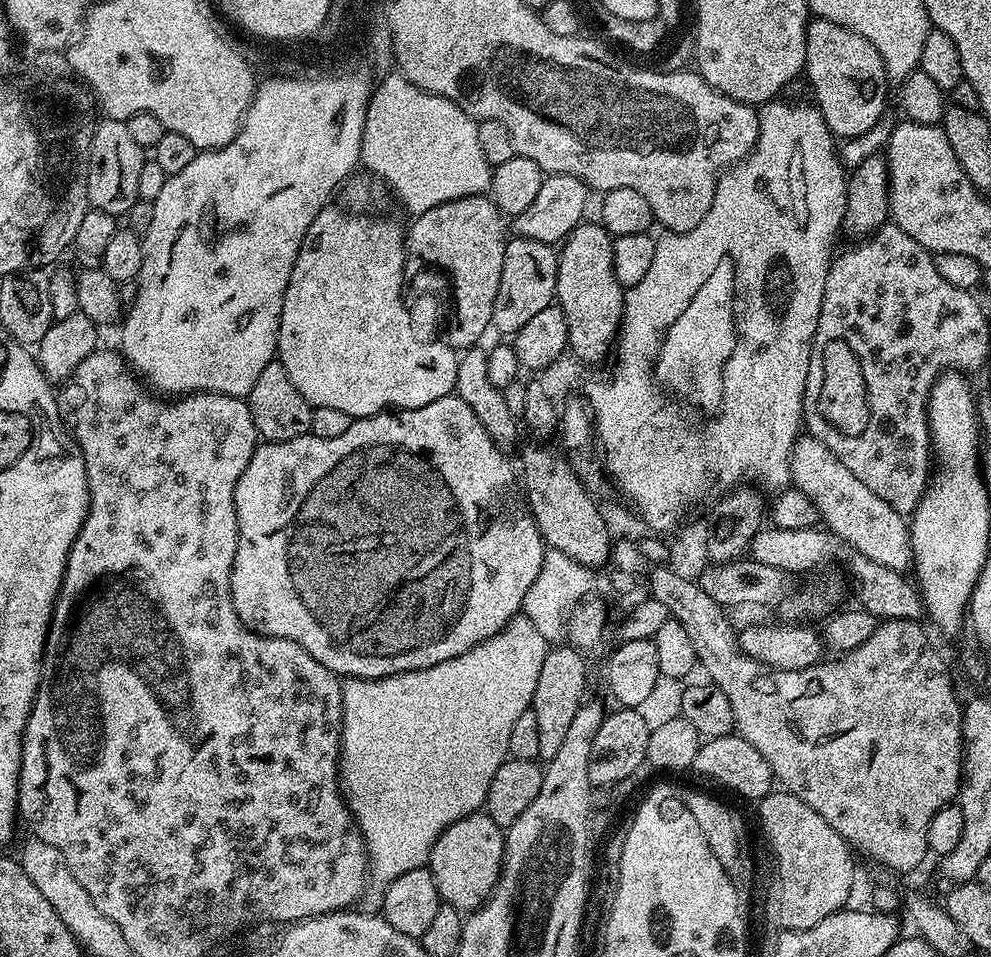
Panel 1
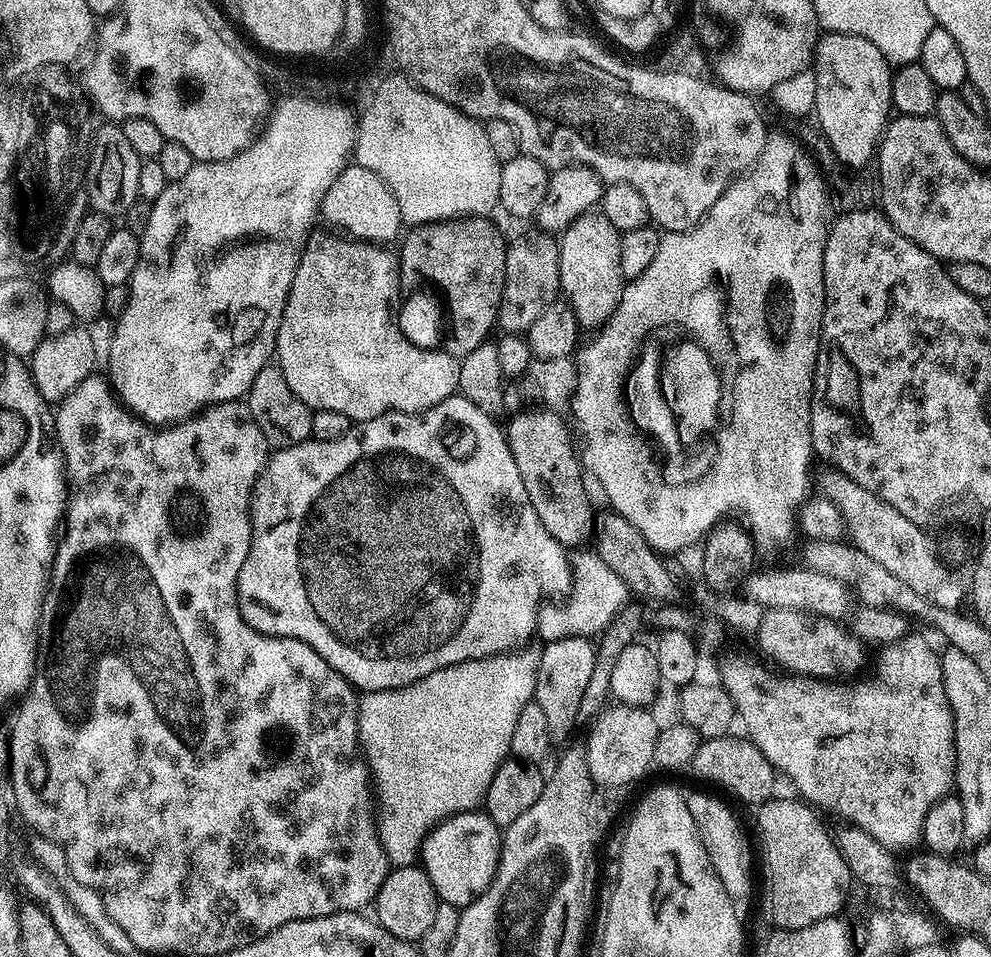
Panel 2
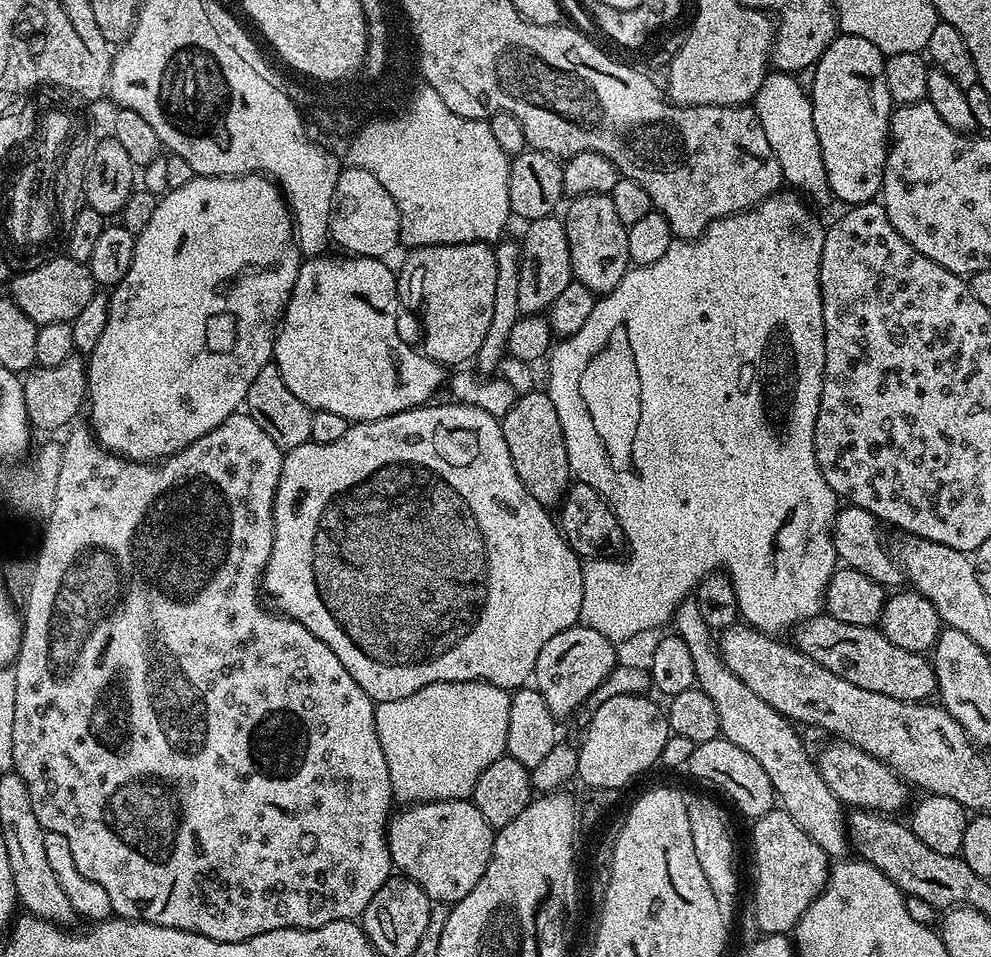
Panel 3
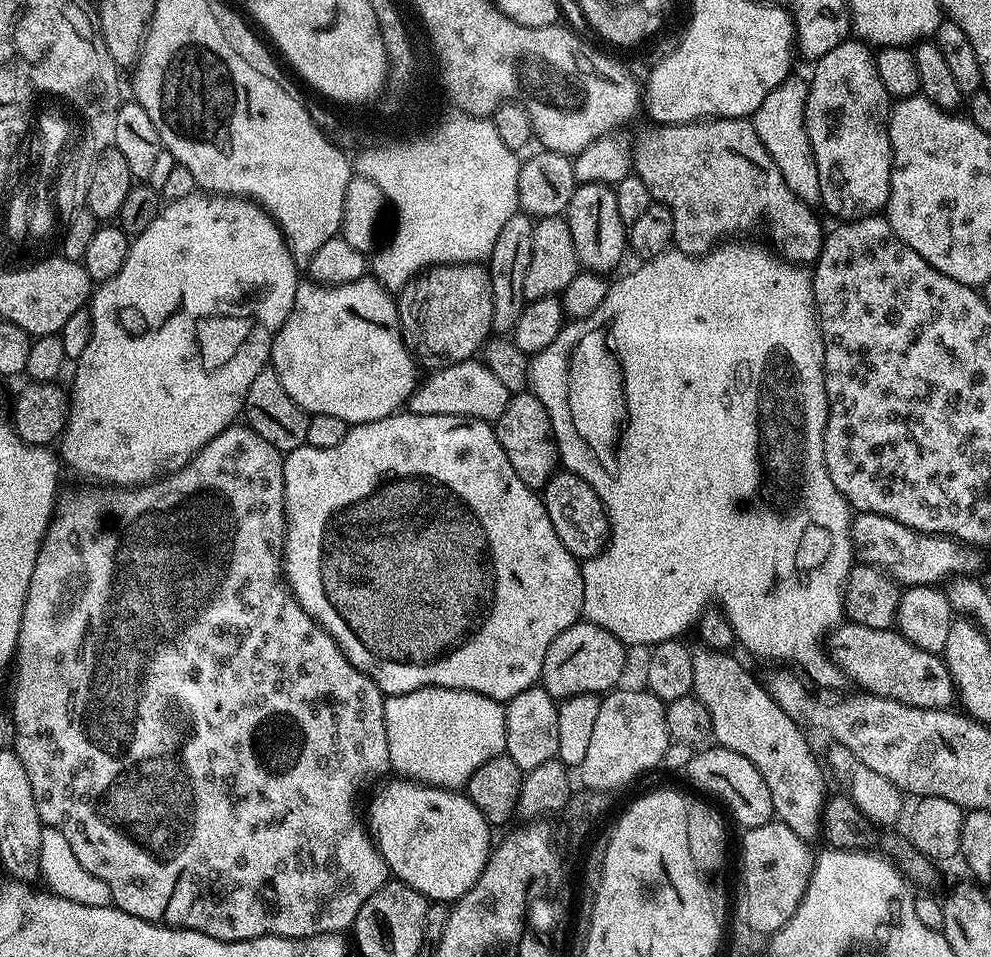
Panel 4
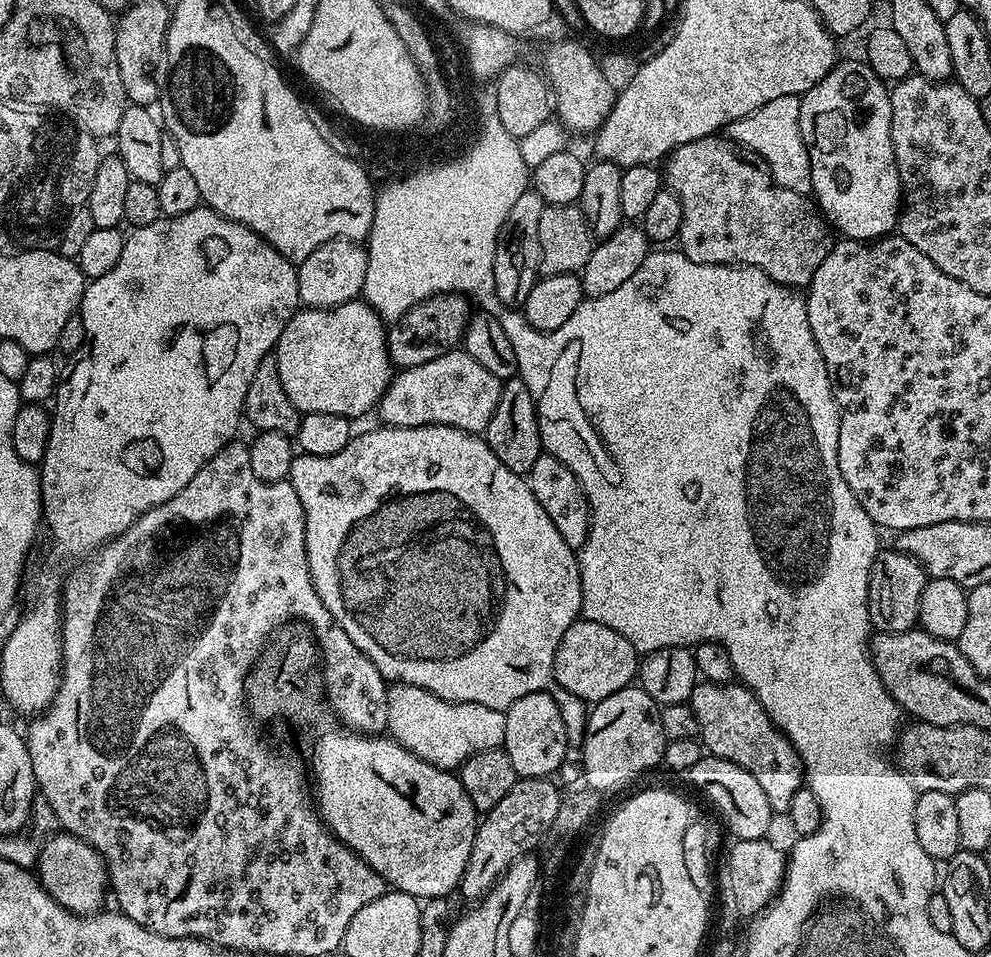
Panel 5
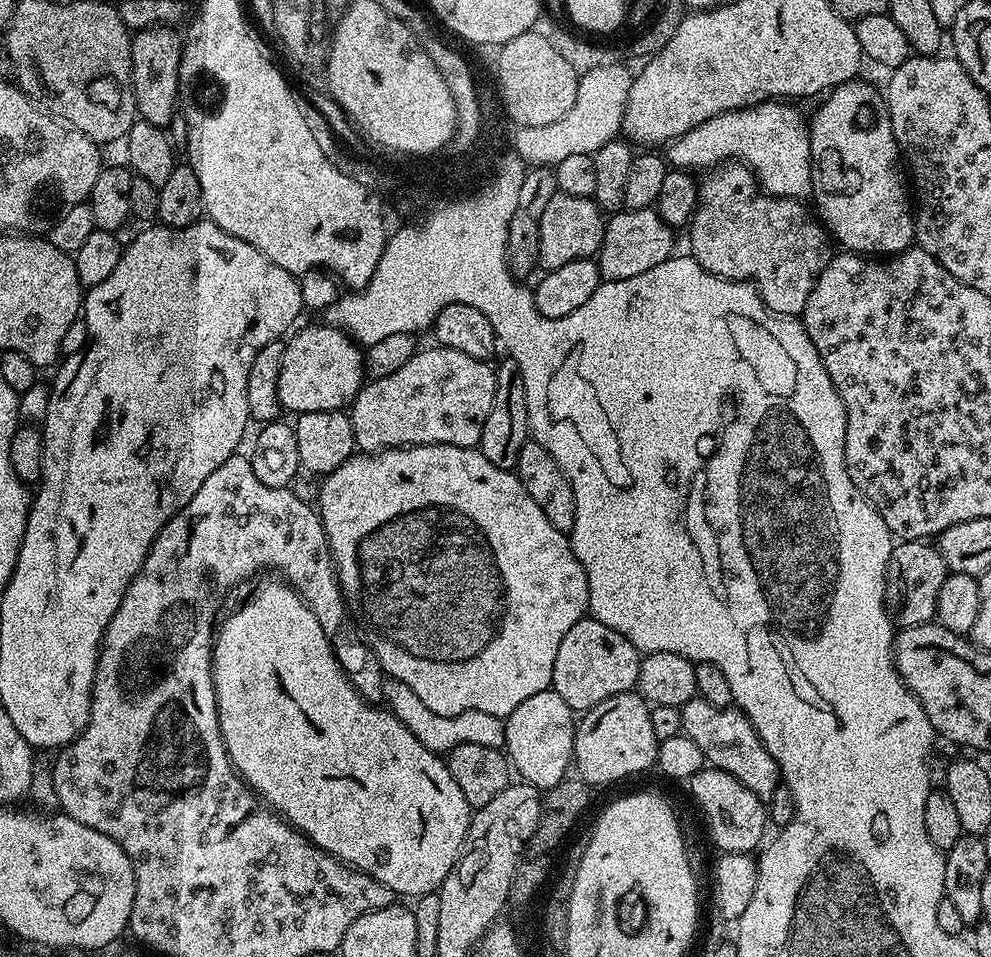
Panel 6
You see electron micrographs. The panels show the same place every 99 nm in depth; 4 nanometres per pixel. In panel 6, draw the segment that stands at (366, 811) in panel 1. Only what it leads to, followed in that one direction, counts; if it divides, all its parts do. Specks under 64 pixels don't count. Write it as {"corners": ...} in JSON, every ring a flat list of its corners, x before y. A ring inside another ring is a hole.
{"corners":[[391,678,384,681,384,699,389,712,393,712,397,718,422,742,422,746,429,748,431,752,437,754,447,754,452,748,462,746,463,743,474,743,479,746,492,747,496,749,504,748,504,720,494,714,485,714,483,710,466,710,457,716,443,716,434,714,410,686,406,686,401,680]]}

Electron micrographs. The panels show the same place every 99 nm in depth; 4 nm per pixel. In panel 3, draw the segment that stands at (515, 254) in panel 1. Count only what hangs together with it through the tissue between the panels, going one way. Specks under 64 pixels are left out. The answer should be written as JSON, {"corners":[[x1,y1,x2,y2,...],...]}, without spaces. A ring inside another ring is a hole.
{"corners":[[553,214,546,218,527,221,524,240,520,244,520,273,518,274,518,310,521,314,544,314,548,307,566,290,568,284,573,283,572,263,570,262,570,242,566,238,563,219]]}

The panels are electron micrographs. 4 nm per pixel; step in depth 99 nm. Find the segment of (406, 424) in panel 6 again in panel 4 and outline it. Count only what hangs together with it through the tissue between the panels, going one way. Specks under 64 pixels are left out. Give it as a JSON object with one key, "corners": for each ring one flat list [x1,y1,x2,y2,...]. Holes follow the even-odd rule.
{"corners":[[479,359,463,360,457,364,446,364,435,369,419,381,412,391,406,405,407,411,425,416,426,414,450,414,451,416,469,416,475,420,494,422,506,410,510,393,488,367]]}

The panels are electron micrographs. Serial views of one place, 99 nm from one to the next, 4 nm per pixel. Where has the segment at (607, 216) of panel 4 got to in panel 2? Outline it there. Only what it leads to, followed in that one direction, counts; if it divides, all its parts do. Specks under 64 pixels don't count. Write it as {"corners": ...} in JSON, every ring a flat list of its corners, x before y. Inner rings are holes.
{"corners":[[600,211,584,212,559,237,560,290,574,310,581,329,594,330,608,320,624,293,622,233,614,230]]}

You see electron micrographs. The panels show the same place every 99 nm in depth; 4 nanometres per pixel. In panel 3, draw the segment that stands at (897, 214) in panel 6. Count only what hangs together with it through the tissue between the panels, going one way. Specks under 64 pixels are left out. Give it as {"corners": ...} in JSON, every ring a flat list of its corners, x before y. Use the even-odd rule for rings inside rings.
{"corners":[[840,34,830,42,830,46,826,46,811,73,810,95,814,130,818,134,818,146,822,150,822,166,826,166,826,178,833,197,839,203,841,200,844,206,875,201,884,185,884,163,890,147,890,125,894,111,890,90,886,90,885,59,884,53,878,50,874,42]]}

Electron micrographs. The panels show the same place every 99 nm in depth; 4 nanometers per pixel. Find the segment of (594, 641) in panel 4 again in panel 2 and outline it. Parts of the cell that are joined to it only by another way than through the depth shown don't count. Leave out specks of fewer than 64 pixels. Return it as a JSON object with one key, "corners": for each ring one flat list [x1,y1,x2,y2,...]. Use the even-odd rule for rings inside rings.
{"corners":[[571,636,547,641,543,647,539,649,534,702,542,706,546,726,550,726,553,741,560,742,571,734,572,727,577,727,578,705,582,703,582,694,586,691,590,673,594,670,596,644,586,636]]}

